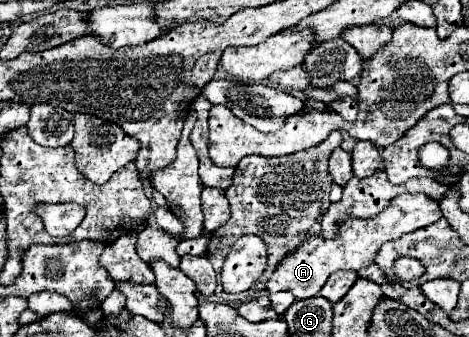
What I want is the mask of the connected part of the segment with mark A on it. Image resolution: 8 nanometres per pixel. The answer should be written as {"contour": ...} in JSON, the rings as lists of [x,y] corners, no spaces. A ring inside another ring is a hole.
{"contour":[[[403,193],[395,197],[389,203],[389,207],[375,219],[353,219],[353,217],[347,219],[341,225],[341,233],[337,239],[323,239],[323,237],[307,239],[297,251],[293,251],[289,257],[281,261],[273,277],[267,281],[267,291],[271,293],[291,291],[297,299],[315,297],[331,273],[339,269],[353,269],[353,271],[365,269],[365,265],[371,265],[375,261],[375,255],[383,243],[395,241],[405,233],[431,225],[441,217],[443,213],[439,209],[439,201],[425,197],[425,193]]]}

